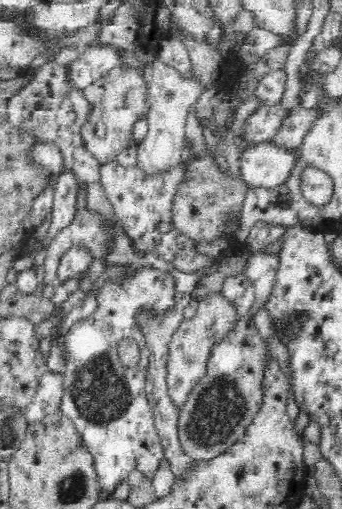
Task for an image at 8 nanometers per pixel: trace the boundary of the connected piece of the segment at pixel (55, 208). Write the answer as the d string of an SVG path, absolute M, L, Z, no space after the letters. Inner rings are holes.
M63 171L58 175L57 190L52 206L52 212L48 218L50 227L46 232L45 238L37 243L42 246L48 246L52 240L57 236L59 231L69 226L77 213L76 199L78 195L78 183L75 176L69 171Z

